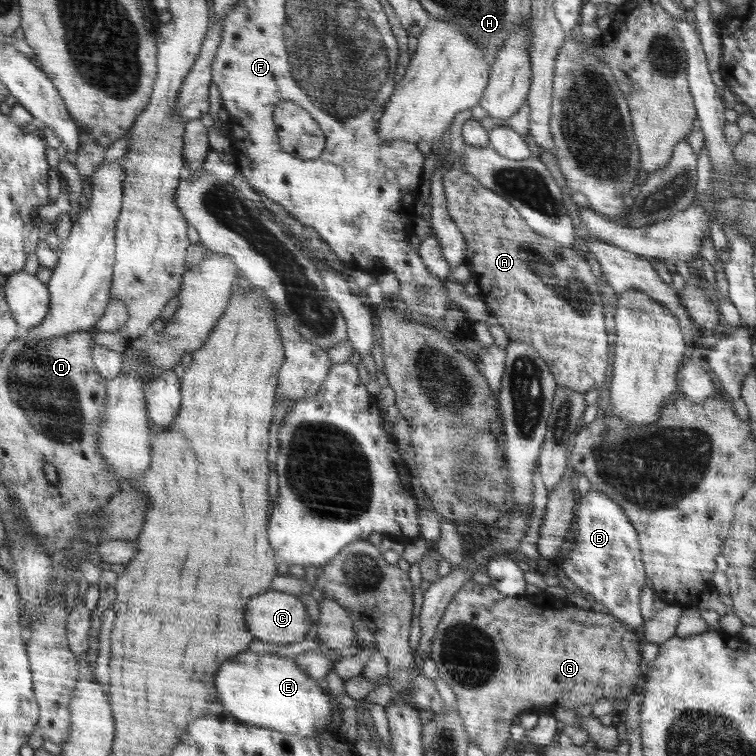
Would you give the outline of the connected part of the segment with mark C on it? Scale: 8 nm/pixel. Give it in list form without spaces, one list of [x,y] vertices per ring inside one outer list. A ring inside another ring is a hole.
[[[270,590],[250,600],[250,612],[246,612],[246,620],[250,620],[250,632],[254,632],[254,636],[258,636],[262,643],[275,643],[284,650],[292,650],[292,642],[300,644],[308,632],[308,626],[312,624],[308,611],[308,606],[294,594]]]

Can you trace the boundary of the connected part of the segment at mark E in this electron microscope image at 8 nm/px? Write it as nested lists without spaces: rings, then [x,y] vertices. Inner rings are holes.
[[[242,652],[242,656],[234,656],[226,668],[218,674],[218,688],[222,688],[222,702],[226,704],[226,715],[236,718],[246,724],[254,724],[272,732],[289,734],[300,738],[312,738],[320,730],[326,730],[330,724],[330,700],[318,686],[318,682],[306,675],[300,669],[295,660],[286,660],[280,654],[256,654],[254,652]]]

